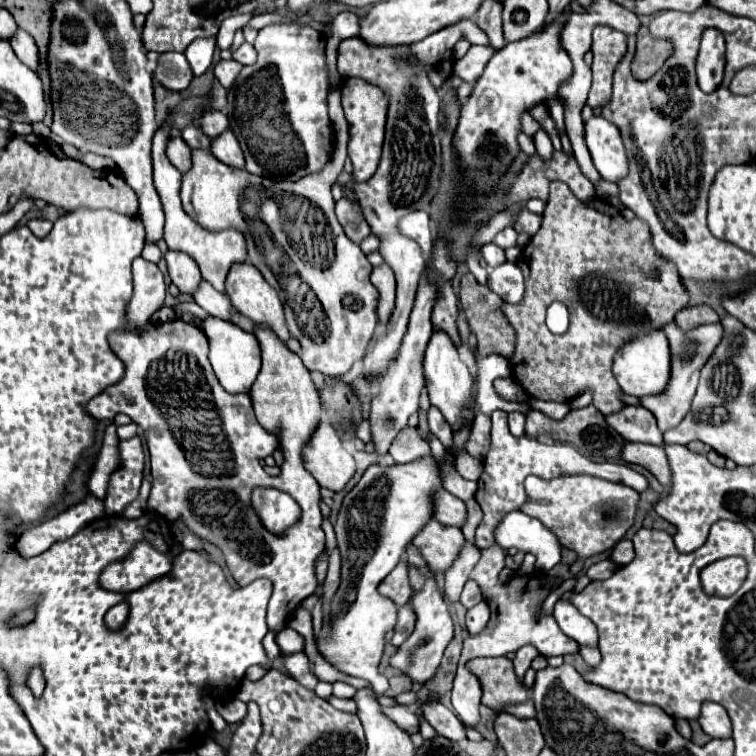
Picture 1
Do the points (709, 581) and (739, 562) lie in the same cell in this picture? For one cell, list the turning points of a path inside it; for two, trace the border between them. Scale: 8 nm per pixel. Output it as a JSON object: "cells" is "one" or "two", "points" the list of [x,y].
{"cells":"one","points":[[709,577]]}

